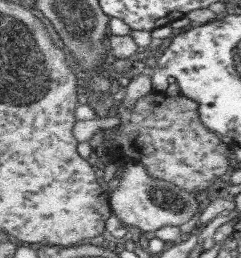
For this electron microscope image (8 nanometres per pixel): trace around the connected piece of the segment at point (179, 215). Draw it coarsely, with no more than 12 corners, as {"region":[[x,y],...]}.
{"region":[[125,163],[114,216],[147,235],[191,223],[190,191]]}

